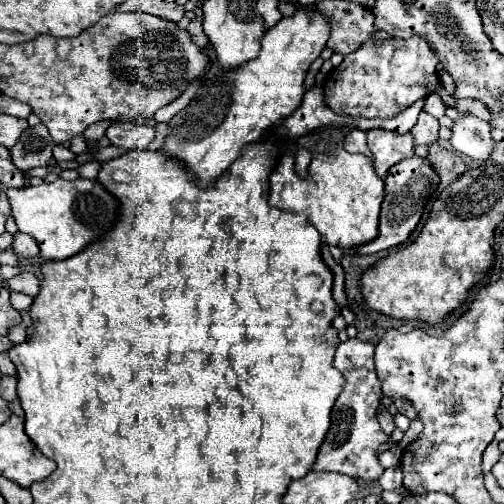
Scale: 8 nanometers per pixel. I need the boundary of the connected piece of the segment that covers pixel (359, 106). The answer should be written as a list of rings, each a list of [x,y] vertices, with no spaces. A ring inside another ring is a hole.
[[[424,35],[410,39],[382,39],[366,41],[356,53],[344,57],[342,65],[334,69],[324,81],[326,105],[338,115],[350,117],[394,117],[418,99],[438,93],[440,77],[436,71],[438,57],[428,47]]]

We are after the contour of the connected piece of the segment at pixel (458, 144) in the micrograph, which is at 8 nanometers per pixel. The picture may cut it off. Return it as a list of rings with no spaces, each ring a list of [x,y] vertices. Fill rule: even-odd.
[[[474,115],[454,123],[450,143],[460,153],[480,161],[488,161],[492,151],[496,149],[496,141],[492,139],[492,133],[490,133],[490,123]]]

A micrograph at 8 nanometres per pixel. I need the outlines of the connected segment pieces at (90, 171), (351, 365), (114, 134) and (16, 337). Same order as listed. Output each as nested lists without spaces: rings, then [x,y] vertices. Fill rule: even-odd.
[[[96,161],[84,163],[84,165],[78,169],[80,177],[84,177],[84,179],[96,179],[96,177],[98,177],[98,171],[100,171],[100,163],[96,163]]]
[[[352,337],[338,345],[334,367],[344,373],[346,385],[332,409],[332,423],[326,433],[326,439],[318,451],[316,463],[312,465],[314,471],[334,471],[342,475],[350,475],[356,479],[376,481],[382,475],[382,465],[376,457],[380,445],[388,443],[388,435],[380,429],[376,421],[376,413],[382,405],[382,389],[380,379],[376,377],[374,369],[374,345]]]
[[[112,123],[106,129],[106,137],[112,145],[124,149],[146,149],[156,135],[154,127],[144,127],[138,123]]]
[[[21,311],[22,322],[18,325],[18,327],[13,327],[8,332],[8,339],[12,341],[14,344],[20,344],[24,342],[27,338],[27,328],[31,323],[31,317],[26,311]]]

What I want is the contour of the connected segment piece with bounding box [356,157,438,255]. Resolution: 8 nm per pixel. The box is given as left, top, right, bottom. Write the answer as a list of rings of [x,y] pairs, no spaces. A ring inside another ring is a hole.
[[[410,157],[408,161],[400,161],[400,165],[394,165],[388,171],[388,177],[384,179],[386,183],[386,197],[382,201],[382,211],[380,211],[380,227],[378,227],[378,237],[372,239],[370,243],[358,245],[356,253],[376,253],[376,251],[384,251],[390,247],[396,247],[400,243],[404,243],[412,229],[416,227],[416,223],[422,217],[422,209],[428,201],[428,197],[434,193],[434,189],[438,187],[438,175],[434,173],[434,169],[430,167],[428,159],[422,157]]]

